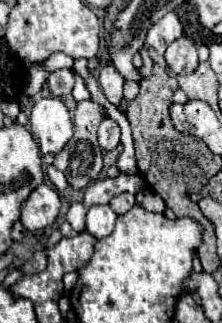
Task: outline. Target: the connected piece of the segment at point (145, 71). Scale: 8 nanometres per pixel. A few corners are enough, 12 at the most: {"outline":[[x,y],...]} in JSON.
{"outline":[[148,48],[140,50],[143,66],[139,69],[141,80],[151,76],[154,63]]}

